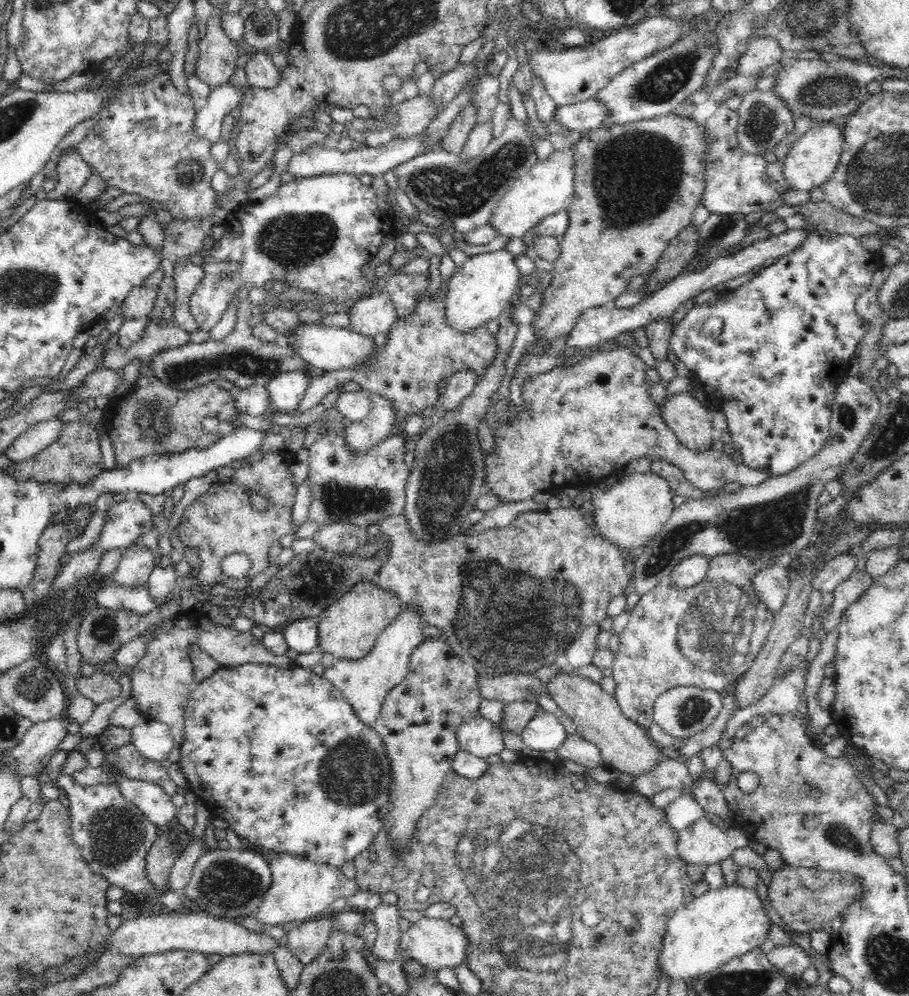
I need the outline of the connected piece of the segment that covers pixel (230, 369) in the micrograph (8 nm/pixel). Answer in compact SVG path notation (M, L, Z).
M244 284L238 292L238 322L234 330L221 340L208 339L200 343L186 343L176 348L169 348L153 354L147 361L149 369L164 384L176 390L191 390L196 386L214 382L217 378L230 380L240 389L249 386L264 385L280 373L300 370L304 372L306 361L285 343L262 342L253 337L250 327L254 305L248 299L251 288Z

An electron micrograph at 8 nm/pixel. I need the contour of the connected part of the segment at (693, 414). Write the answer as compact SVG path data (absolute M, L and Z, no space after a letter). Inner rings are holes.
M689 392L669 396L660 411L684 447L700 452L712 449L714 431L709 412Z

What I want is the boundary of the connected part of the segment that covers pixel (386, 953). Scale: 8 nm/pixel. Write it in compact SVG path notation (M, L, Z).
M381 902L368 916L378 929L378 937L373 947L374 955L384 961L395 961L399 958L397 951L401 940L399 908L397 905L384 905Z

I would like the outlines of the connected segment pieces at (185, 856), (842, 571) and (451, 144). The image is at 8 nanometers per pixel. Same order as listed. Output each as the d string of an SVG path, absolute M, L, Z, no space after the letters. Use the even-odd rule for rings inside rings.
M194 837L191 843L184 849L182 855L180 855L180 858L173 864L169 874L167 890L182 895L184 886L188 886L188 882L190 882L191 874L198 858L206 852L202 843Z
M849 552L836 554L832 560L824 564L823 568L811 582L812 588L823 592L833 592L833 590L856 571L856 557Z
M469 102L466 108L456 115L456 118L450 123L449 128L445 131L443 139L438 148L446 152L459 154L465 145L470 131L477 125L477 108L473 102Z

